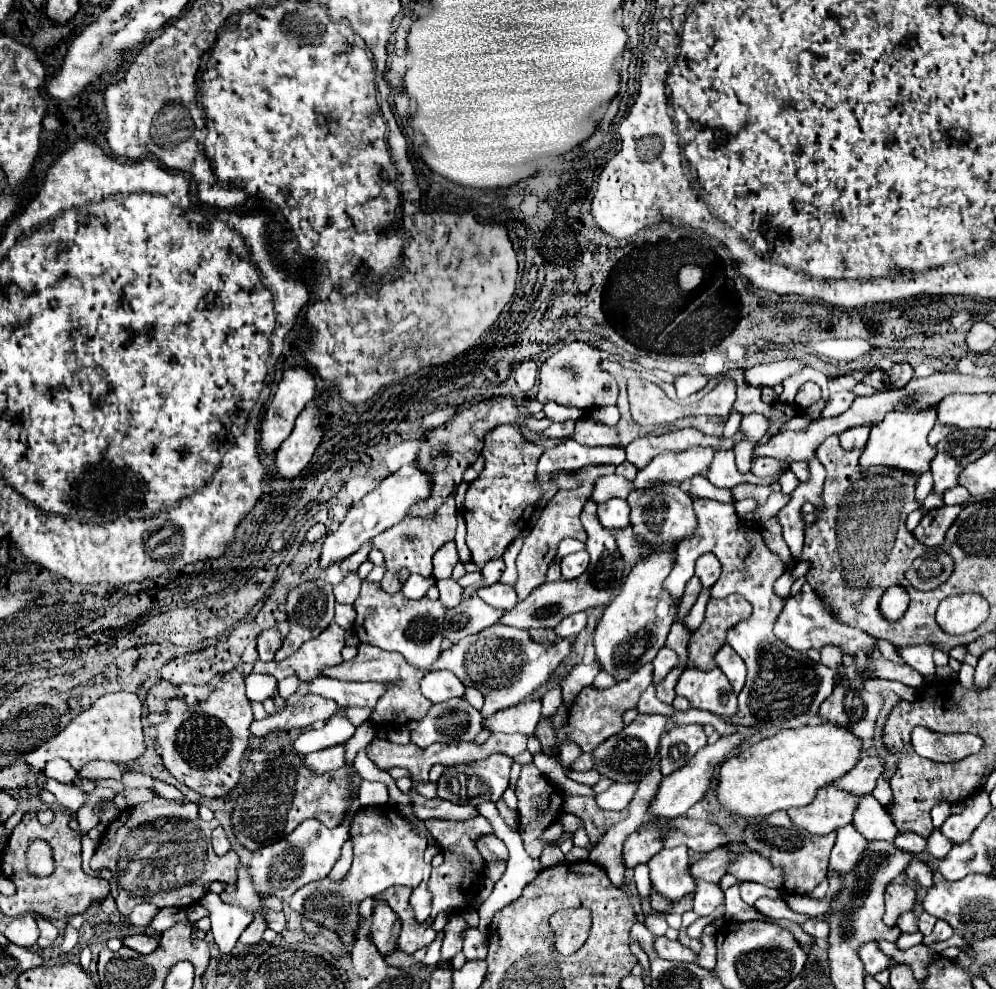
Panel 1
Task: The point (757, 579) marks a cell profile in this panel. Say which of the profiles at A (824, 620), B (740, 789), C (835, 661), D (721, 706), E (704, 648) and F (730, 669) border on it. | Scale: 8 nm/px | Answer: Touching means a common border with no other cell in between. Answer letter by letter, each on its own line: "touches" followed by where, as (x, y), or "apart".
A: touches (782, 640)
B: touches (792, 727)
C: touches (828, 666)
D: touches (736, 708)
E: touches (740, 620)
F: touches (743, 662)

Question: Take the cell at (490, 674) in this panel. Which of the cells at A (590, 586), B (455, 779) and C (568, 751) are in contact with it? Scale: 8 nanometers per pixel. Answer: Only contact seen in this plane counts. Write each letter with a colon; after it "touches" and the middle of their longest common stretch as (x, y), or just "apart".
A: touches (513, 626)
B: apart
C: apart

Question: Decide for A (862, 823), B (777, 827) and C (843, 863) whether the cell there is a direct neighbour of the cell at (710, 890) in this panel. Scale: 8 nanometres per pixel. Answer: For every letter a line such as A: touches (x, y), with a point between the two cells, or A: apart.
A: apart
B: apart
C: apart

